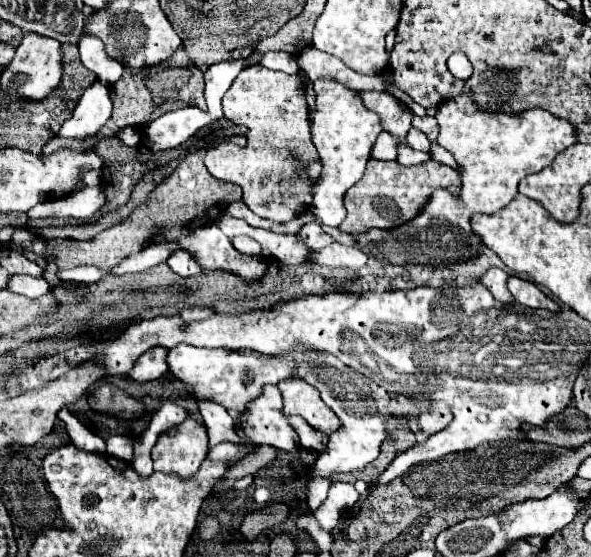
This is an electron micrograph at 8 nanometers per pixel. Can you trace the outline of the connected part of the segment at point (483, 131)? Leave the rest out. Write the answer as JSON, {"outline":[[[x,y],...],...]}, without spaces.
{"outline":[[[465,91],[463,95],[459,95],[457,99],[449,99],[445,103],[441,103],[437,107],[435,119],[439,123],[439,137],[437,143],[447,149],[459,169],[457,175],[461,177],[461,187],[459,187],[459,195],[453,195],[449,189],[437,189],[433,191],[433,195],[427,199],[427,205],[423,207],[416,217],[410,221],[403,223],[399,227],[393,229],[367,229],[359,235],[355,235],[355,245],[363,251],[369,253],[373,257],[377,257],[377,261],[381,261],[383,265],[435,265],[435,267],[449,267],[453,263],[459,261],[471,261],[479,255],[479,249],[483,245],[481,237],[471,231],[471,217],[475,213],[497,213],[499,209],[503,209],[515,195],[517,195],[517,185],[523,177],[541,171],[543,167],[549,165],[549,161],[555,159],[557,153],[565,151],[567,147],[571,147],[575,143],[575,133],[573,133],[573,125],[565,119],[559,119],[555,115],[551,115],[549,111],[543,109],[529,109],[519,117],[511,117],[511,115],[489,115],[489,113],[481,113],[475,105],[473,105],[473,97],[469,91]]]}

